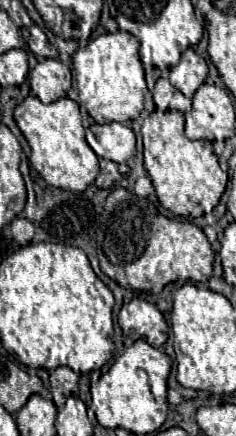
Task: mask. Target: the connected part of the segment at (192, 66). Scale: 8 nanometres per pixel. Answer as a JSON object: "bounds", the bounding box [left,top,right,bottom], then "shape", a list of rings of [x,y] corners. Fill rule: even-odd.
{"bounds":[170,49,208,97],"shape":[[[186,49],[180,63],[170,71],[170,83],[186,97],[192,97],[196,89],[206,81],[208,65],[194,49]]]}

